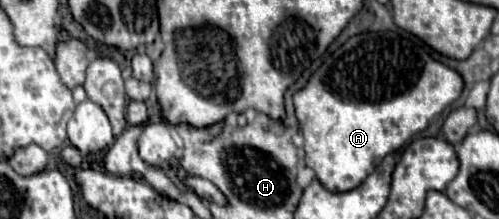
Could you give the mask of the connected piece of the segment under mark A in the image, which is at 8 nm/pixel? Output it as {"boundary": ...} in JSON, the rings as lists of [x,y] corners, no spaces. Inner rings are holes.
{"boundary":[[[401,30],[357,34],[337,48],[307,80],[307,84],[293,94],[295,114],[305,134],[305,164],[315,170],[317,180],[323,182],[327,190],[353,190],[373,172],[383,156],[399,150],[413,134],[425,130],[435,116],[459,98],[461,90],[461,76],[433,60],[427,48],[423,48],[423,42],[413,34]]]}

